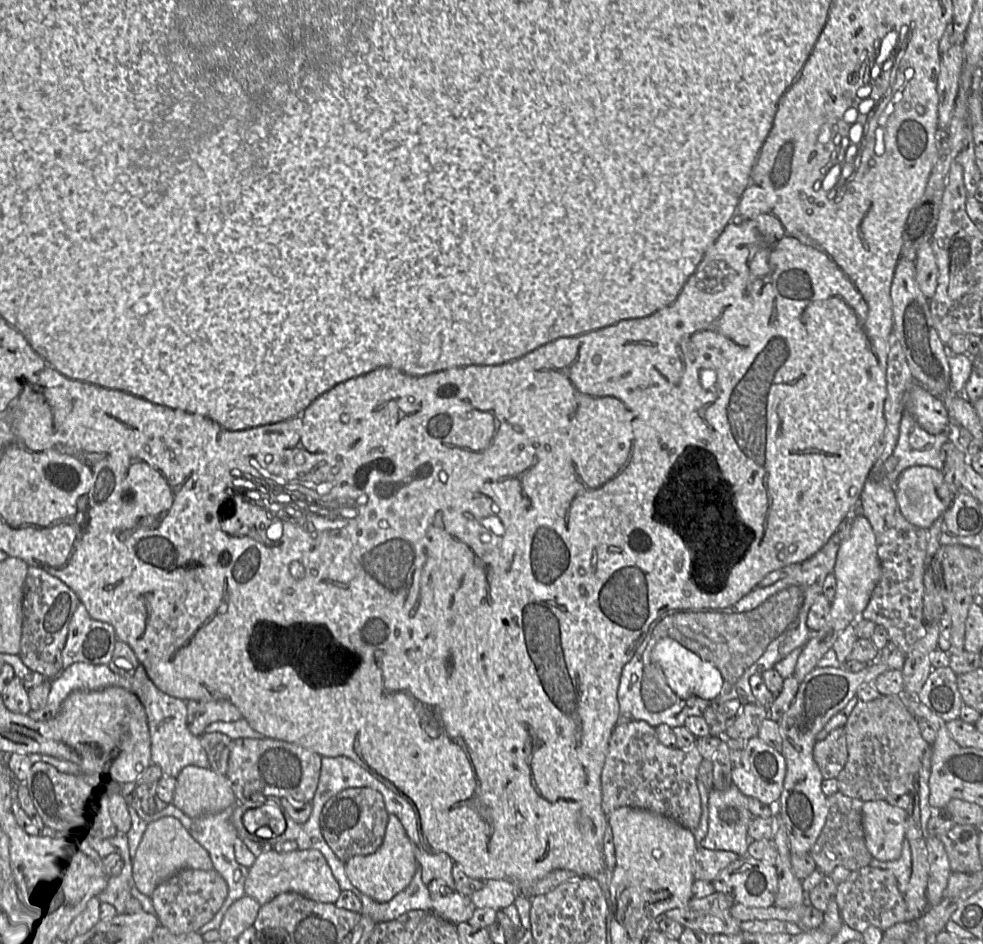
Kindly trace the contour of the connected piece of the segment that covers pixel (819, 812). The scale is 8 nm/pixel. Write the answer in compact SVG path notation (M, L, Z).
M878 661L871 662L859 672L842 668L814 668L799 684L795 699L778 721L782 737L782 754L786 761L786 776L775 814L782 819L791 853L803 854L810 851L825 824L828 815L827 796L821 789L823 776L813 758L813 748L818 733L828 721L842 711L863 684L873 682L890 668Z

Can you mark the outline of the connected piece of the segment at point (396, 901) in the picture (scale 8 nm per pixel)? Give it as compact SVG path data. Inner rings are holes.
M417 865L410 884L390 901L379 903L365 894L360 894L361 914L381 923L394 920L411 910L432 910L432 899L429 889L421 879L421 869Z

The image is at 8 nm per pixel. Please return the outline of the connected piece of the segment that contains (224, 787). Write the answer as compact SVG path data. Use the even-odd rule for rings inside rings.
M190 765L176 779L172 804L187 816L198 818L222 812L237 801L226 775Z

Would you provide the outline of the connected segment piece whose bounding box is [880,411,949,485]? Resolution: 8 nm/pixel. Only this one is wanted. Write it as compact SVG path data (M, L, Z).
M904 411L898 441L881 468L881 480L895 485L902 472L913 466L929 466L942 471L945 461L940 459L940 450L948 441L944 433L929 434L909 412Z

